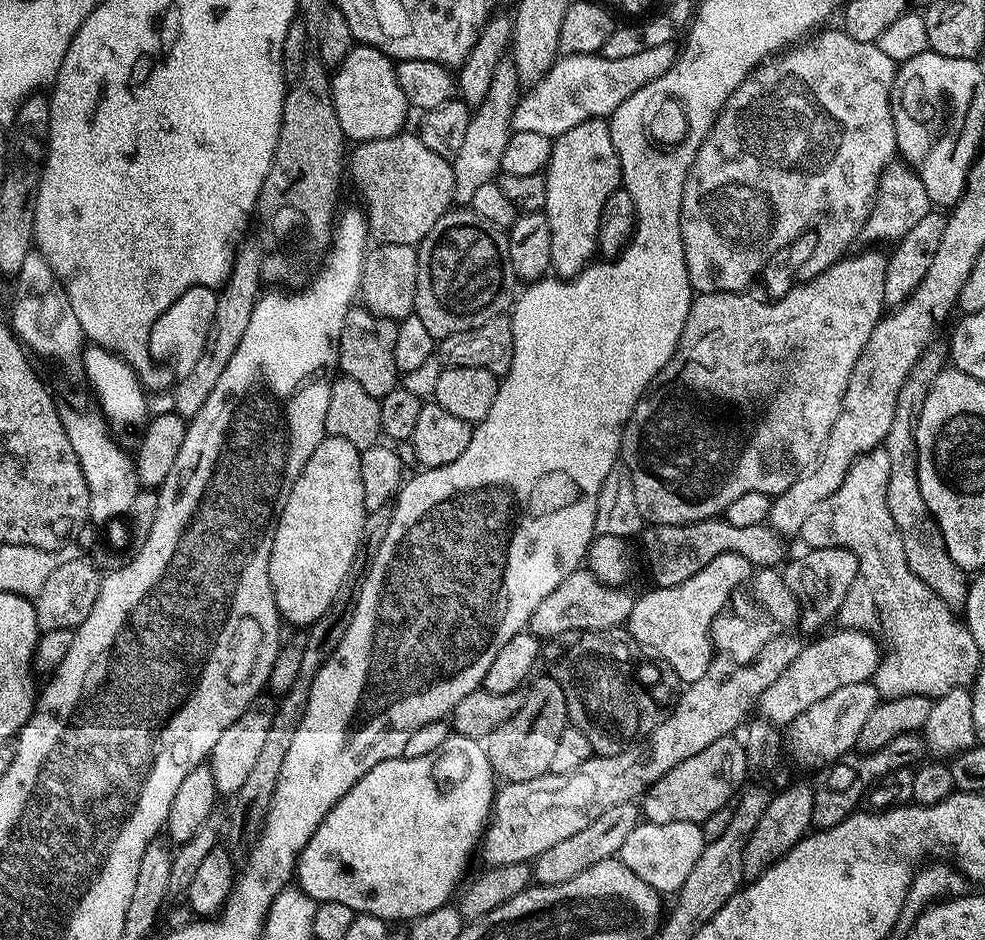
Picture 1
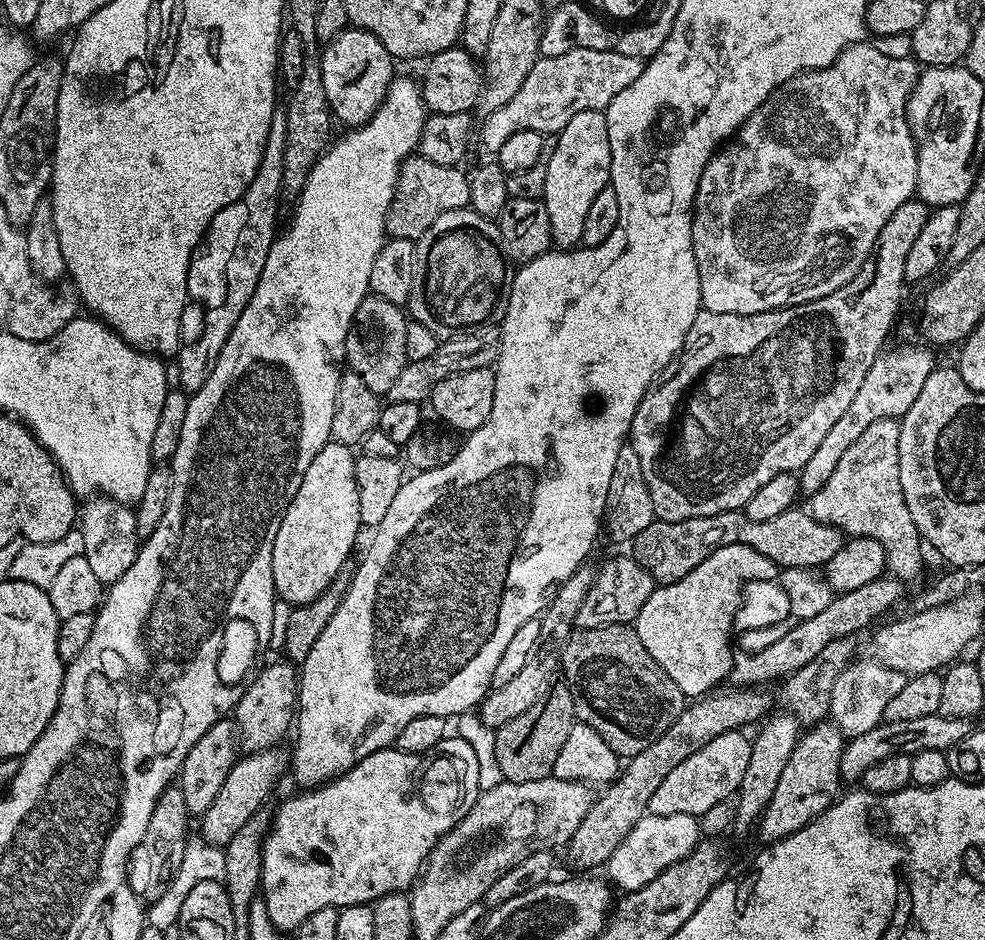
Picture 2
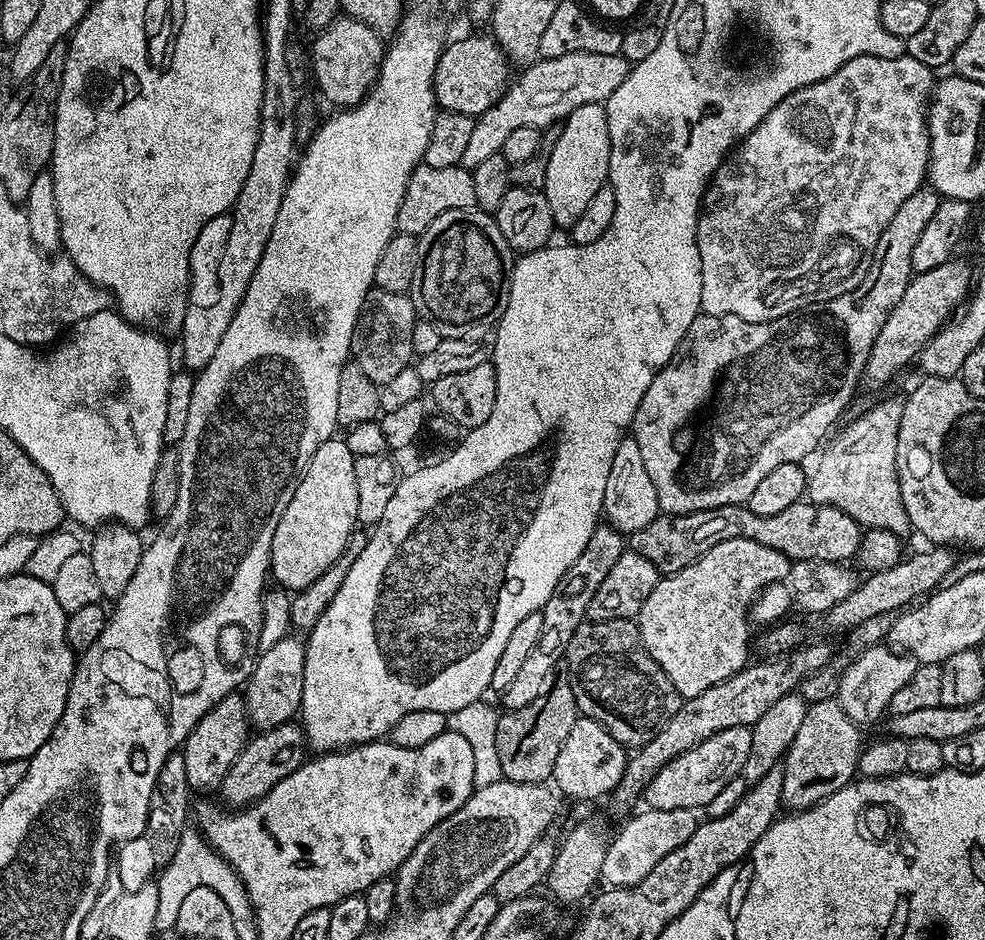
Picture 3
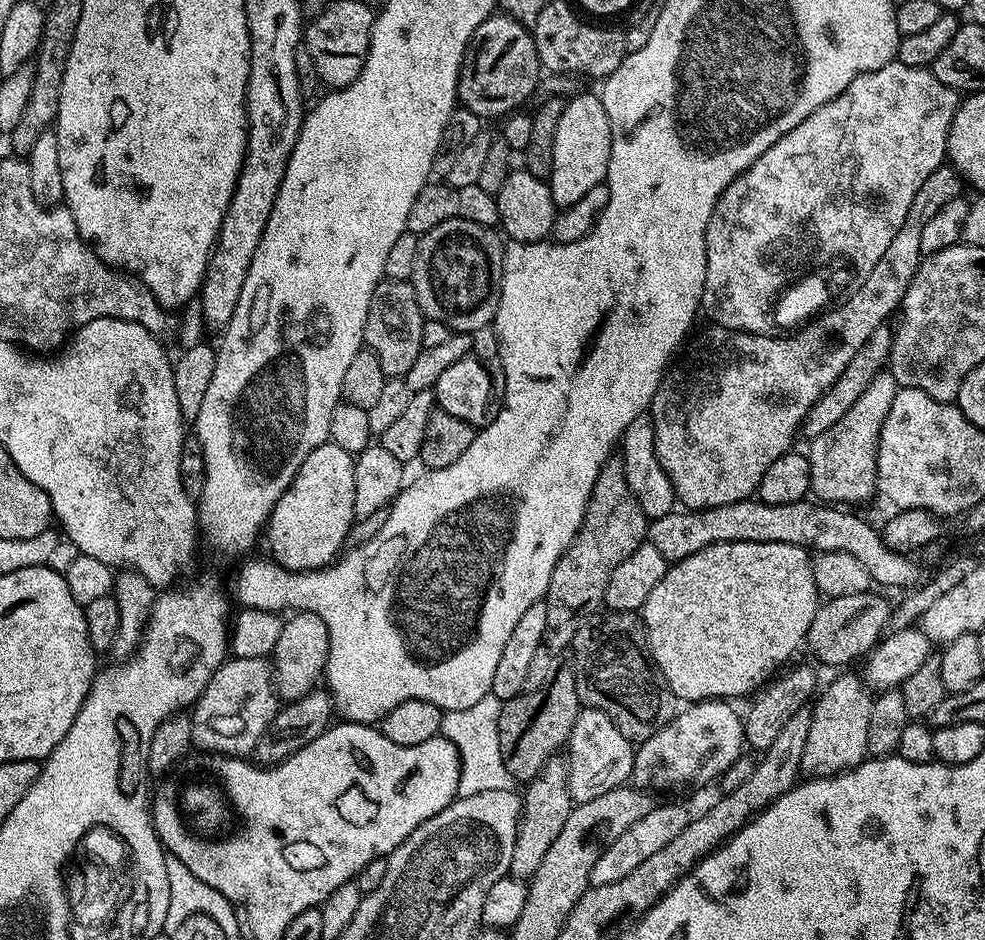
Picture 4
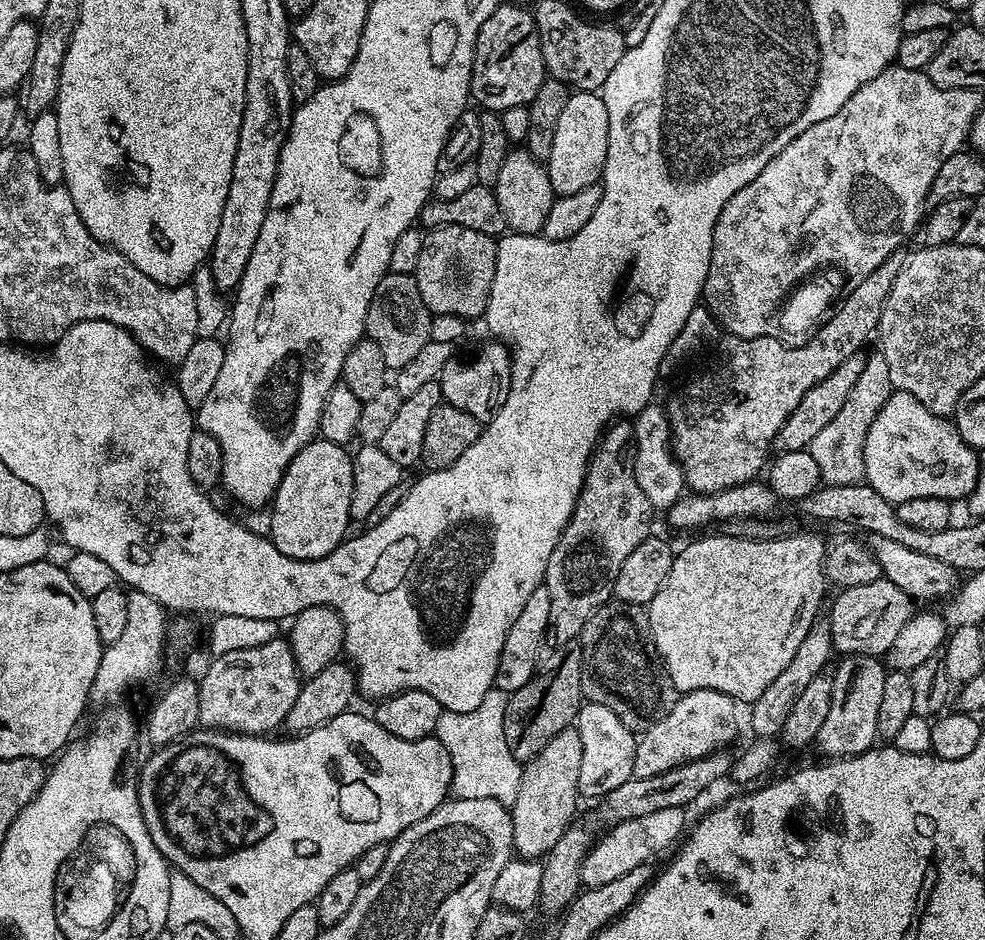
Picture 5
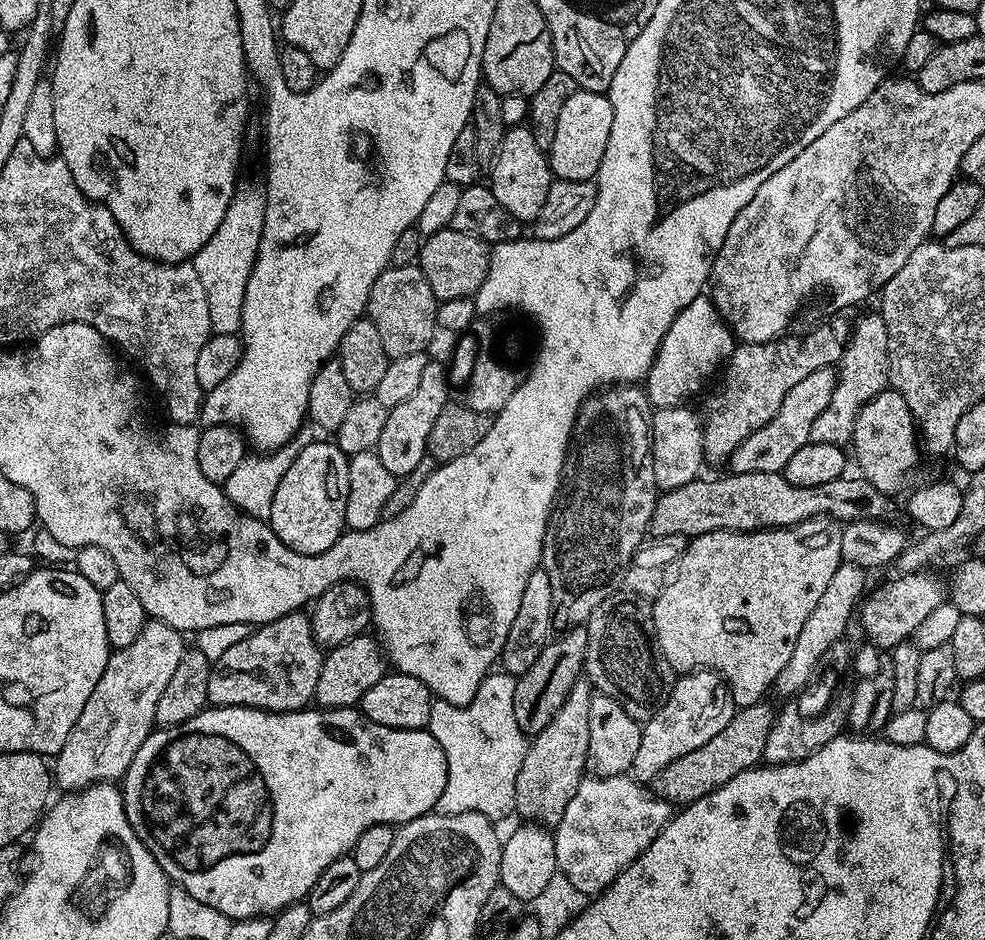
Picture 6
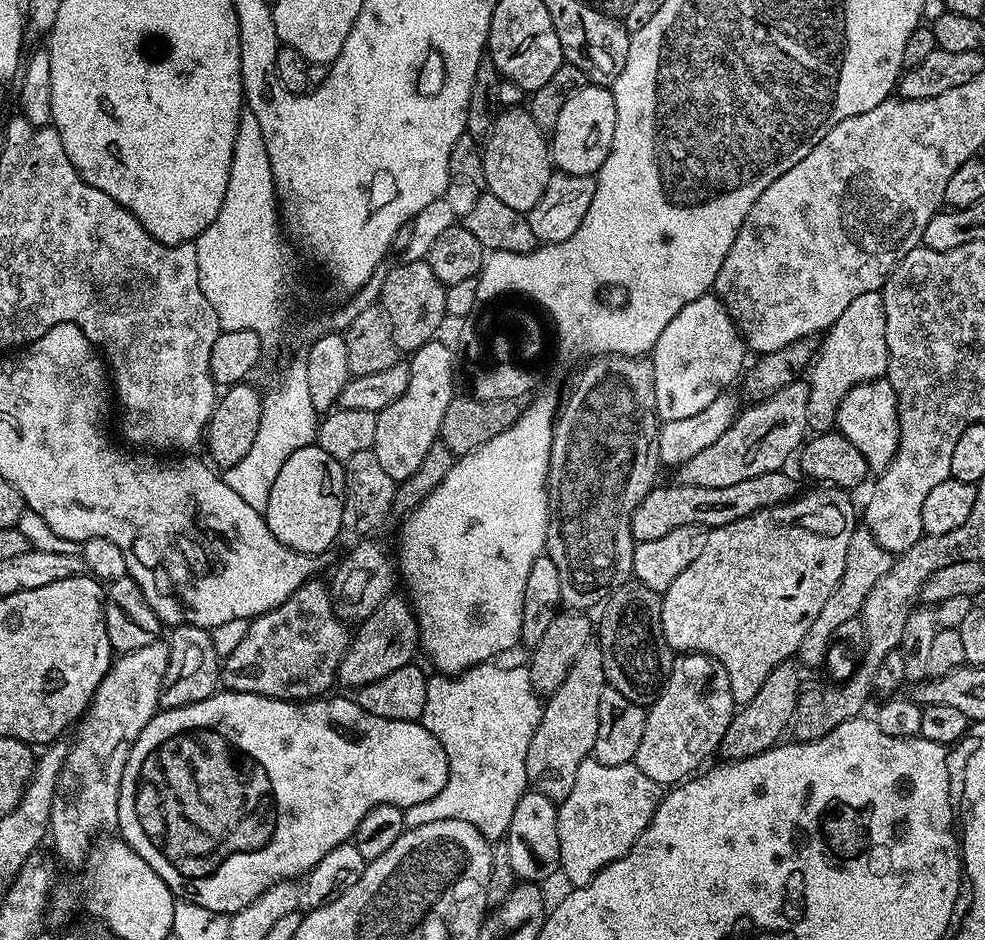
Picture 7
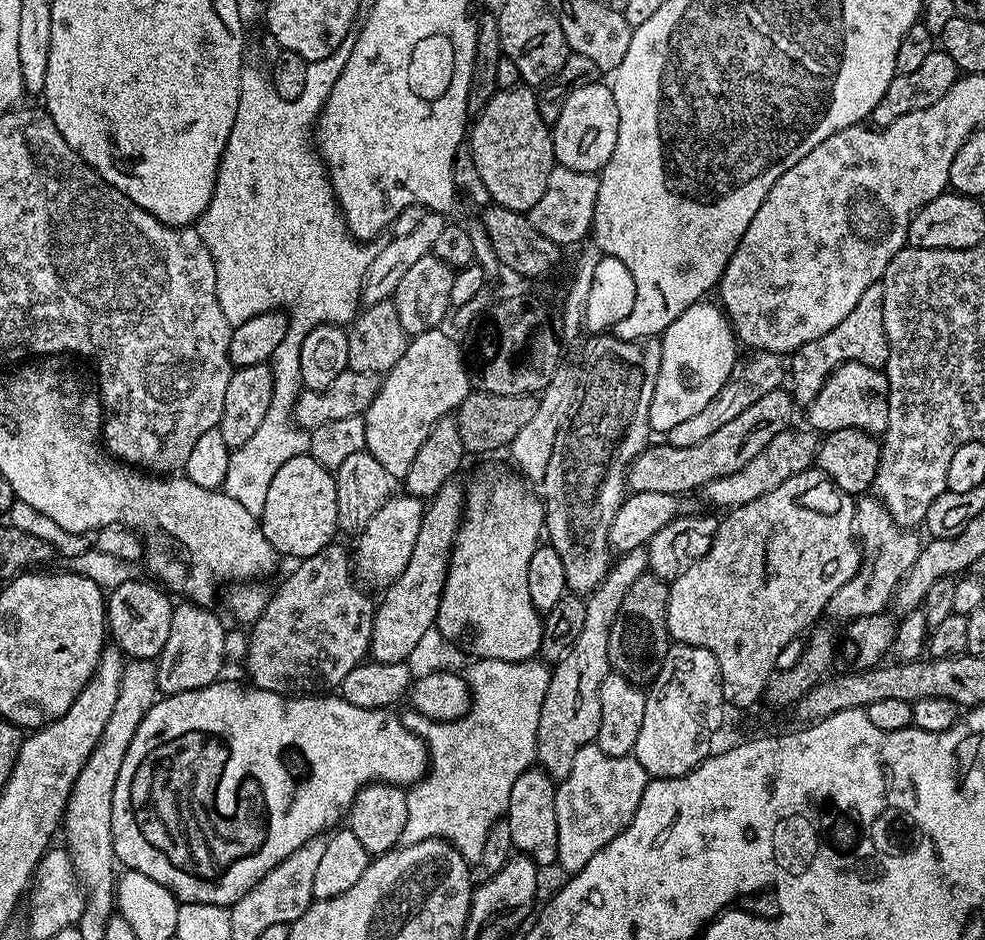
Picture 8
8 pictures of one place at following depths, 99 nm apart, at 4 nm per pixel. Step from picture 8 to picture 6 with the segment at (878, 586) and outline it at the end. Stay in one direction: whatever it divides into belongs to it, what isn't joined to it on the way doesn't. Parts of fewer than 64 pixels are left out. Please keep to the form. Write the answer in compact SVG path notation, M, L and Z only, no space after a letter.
M840 563L838 570L834 570L834 575L830 577L830 582L826 585L826 590L822 593L822 598L814 606L810 618L806 618L806 623L802 625L802 630L798 633L798 642L794 645L794 654L786 661L786 666L782 666L782 671L778 673L774 685L774 692L780 696L795 698L799 696L801 690L810 682L810 674L814 674L814 666L818 666L818 658L822 658L822 653L828 647L834 646L834 642L845 639L844 631L848 628L848 619L853 619L862 597L865 595L864 588L865 569L853 564Z

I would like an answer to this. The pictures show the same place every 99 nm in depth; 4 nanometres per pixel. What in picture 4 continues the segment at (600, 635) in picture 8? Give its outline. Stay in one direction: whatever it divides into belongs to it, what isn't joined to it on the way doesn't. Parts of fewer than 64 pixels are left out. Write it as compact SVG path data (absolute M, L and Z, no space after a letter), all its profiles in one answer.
M559 759L548 761L543 772L527 785L528 793L522 796L522 823L520 833L514 842L514 858L510 858L508 867L511 879L528 882L532 879L542 858L549 852L550 846L562 831L566 818L574 807L572 795L568 793L568 770Z

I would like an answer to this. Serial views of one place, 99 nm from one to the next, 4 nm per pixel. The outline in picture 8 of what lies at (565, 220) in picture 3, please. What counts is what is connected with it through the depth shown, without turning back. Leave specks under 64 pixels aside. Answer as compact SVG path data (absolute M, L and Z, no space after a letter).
M597 82L574 90L566 98L566 106L562 106L562 114L558 114L558 122L551 125L550 131L557 164L570 170L599 173L610 154L614 154L618 142L618 102L614 102L611 87Z

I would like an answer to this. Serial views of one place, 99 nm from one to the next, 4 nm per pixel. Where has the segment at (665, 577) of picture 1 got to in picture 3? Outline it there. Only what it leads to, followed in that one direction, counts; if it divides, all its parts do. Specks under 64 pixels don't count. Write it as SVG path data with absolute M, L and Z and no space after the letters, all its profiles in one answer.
M801 502L789 506L779 514L754 514L754 510L750 510L744 504L727 504L684 516L661 514L649 526L631 533L628 546L631 551L649 558L663 575L672 575L700 560L702 554L718 546L718 542L726 542L730 538L746 538L762 542L762 546L778 550L792 562L796 560L848 562L851 561L852 555L855 557L859 553L862 528L854 522L854 518L850 518L850 514L832 508L828 504Z

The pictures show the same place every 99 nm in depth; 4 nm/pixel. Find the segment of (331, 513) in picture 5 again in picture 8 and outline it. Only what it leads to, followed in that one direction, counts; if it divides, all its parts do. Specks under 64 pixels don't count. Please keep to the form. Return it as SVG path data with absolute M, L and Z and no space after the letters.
M311 454L290 458L286 466L270 481L270 491L266 494L266 507L258 517L266 542L274 546L281 556L296 556L297 561L310 554L318 554L328 544L333 543L338 529L338 494L336 477L329 469L323 468Z

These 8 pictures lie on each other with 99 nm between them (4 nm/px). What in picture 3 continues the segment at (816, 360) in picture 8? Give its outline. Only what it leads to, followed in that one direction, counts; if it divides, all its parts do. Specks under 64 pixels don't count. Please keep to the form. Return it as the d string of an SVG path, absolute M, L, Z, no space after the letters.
M899 399L880 400L857 420L850 421L844 429L841 427L840 436L833 435L832 445L830 440L815 457L816 473L813 471L809 475L807 499L811 503L828 504L850 514L850 518L865 529L885 528L891 532L907 533L910 525L896 478L898 426L902 422L903 409Z

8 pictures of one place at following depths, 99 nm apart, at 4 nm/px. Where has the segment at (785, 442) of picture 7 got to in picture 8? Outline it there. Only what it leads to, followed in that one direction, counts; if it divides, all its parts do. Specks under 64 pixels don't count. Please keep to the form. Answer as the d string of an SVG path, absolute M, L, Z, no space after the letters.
M779 388L763 395L754 402L754 405L748 406L746 410L738 414L733 421L726 422L721 429L714 430L708 438L702 438L702 442L697 442L695 446L678 446L676 448L667 442L653 443L645 448L642 454L638 454L638 458L632 460L631 466L628 467L627 487L632 492L653 492L654 494L674 494L675 496L690 494L688 492L694 488L702 490L715 478L726 477L742 470L747 462L750 462L754 456L760 454L770 444L776 434L791 427L794 410L796 410L796 403L792 394L787 389Z

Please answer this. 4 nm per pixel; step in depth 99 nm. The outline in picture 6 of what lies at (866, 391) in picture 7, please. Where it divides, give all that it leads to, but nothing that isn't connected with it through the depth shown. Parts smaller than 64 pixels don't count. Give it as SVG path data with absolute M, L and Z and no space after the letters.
M891 390L879 392L877 396L870 398L870 402L860 408L854 422L850 448L856 451L854 464L860 467L859 475L868 480L870 486L878 486L878 490L885 494L898 491L922 457L916 424L912 420L911 410L906 406L906 398Z

